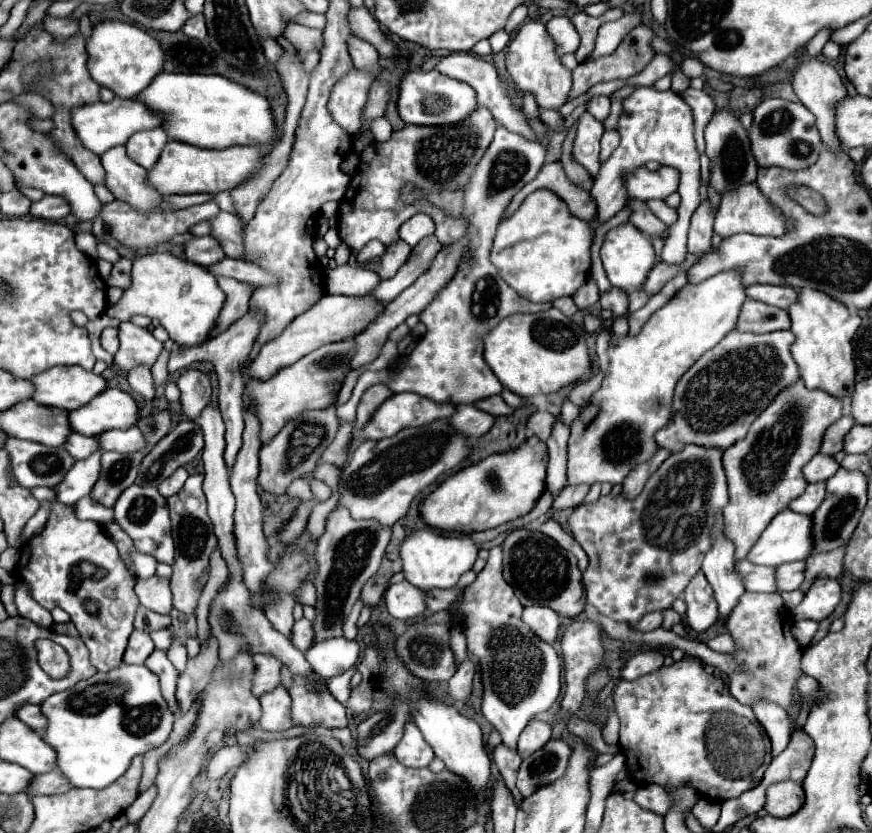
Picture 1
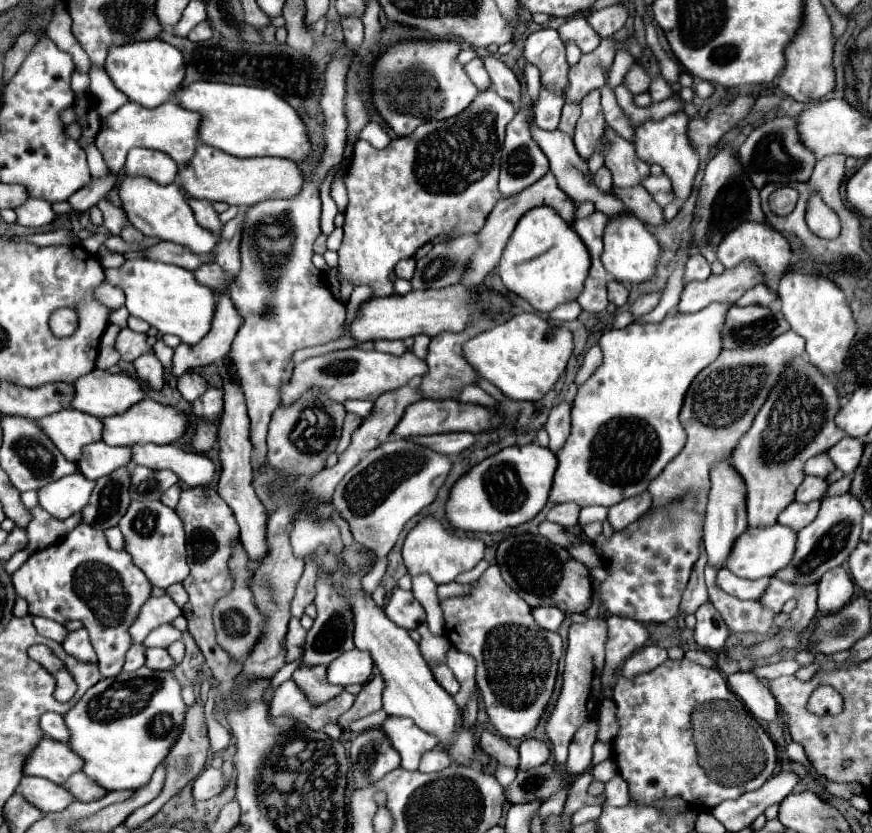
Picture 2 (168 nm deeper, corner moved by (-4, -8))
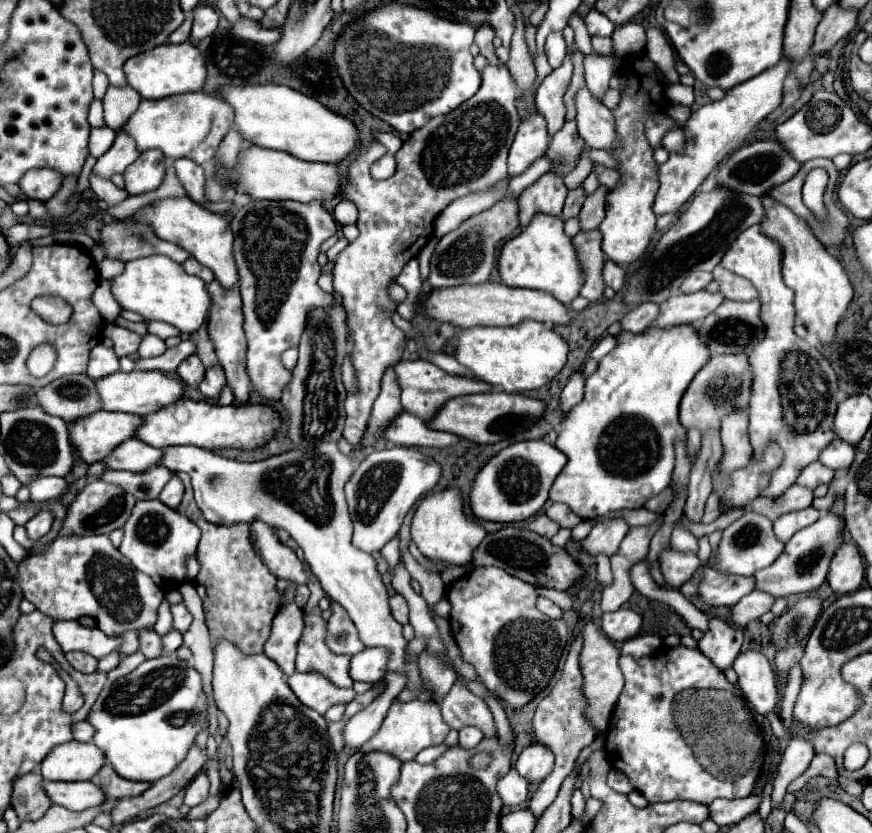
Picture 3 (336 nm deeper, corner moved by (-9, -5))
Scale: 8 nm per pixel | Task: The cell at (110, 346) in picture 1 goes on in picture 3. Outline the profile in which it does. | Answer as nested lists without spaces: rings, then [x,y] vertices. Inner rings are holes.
[[[98,344],[98,346],[92,348],[90,360],[88,360],[88,370],[86,370],[86,374],[92,380],[100,380],[100,378],[110,376],[110,374],[114,374],[118,370],[120,370],[118,356],[114,354],[112,348],[106,348],[102,344]]]

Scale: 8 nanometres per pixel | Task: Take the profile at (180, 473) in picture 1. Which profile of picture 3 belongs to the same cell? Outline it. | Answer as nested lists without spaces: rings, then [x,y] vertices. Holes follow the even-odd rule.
[[[174,474],[174,476],[170,478],[170,482],[164,486],[164,492],[158,496],[158,500],[164,502],[164,504],[170,506],[170,508],[178,508],[180,500],[182,500],[182,494],[184,494],[184,486],[182,486],[180,478]]]

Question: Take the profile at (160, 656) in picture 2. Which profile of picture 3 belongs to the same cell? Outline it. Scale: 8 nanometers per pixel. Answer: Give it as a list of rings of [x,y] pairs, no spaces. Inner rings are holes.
[[[138,630],[138,636],[140,636],[140,652],[146,656],[146,658],[158,658],[162,656],[162,642],[160,642],[160,636],[154,632],[154,630]]]

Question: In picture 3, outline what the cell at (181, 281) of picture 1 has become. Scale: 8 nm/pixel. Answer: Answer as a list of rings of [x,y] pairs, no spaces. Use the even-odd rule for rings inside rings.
[[[150,256],[126,262],[124,272],[112,278],[112,294],[124,310],[132,310],[144,320],[168,322],[180,332],[196,332],[204,324],[210,310],[210,294],[206,284],[198,276],[186,274],[178,262],[166,256]]]

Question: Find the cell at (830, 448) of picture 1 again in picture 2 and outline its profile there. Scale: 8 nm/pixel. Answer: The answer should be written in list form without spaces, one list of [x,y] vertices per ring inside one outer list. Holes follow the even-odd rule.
[[[823,451],[823,455],[815,455],[805,463],[805,473],[807,475],[819,475],[819,477],[827,477],[833,471],[833,461],[829,461],[827,451]]]

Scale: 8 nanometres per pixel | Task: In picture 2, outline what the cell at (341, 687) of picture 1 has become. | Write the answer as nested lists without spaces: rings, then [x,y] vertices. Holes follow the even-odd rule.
[[[289,679],[277,687],[273,701],[269,705],[269,715],[271,717],[289,717],[305,725],[311,731],[319,731],[327,723],[337,723],[339,717],[353,705],[353,701],[355,701],[355,695],[343,691],[329,703],[315,707],[305,699],[303,691]]]

